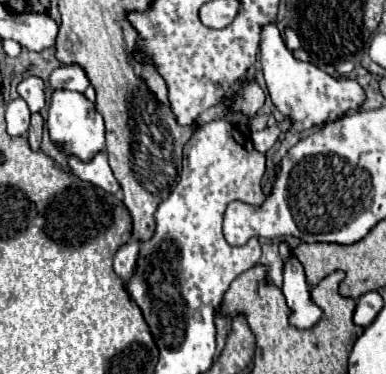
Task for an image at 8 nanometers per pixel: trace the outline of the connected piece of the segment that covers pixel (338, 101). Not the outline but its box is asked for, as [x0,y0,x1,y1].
[259,23,365,131]

